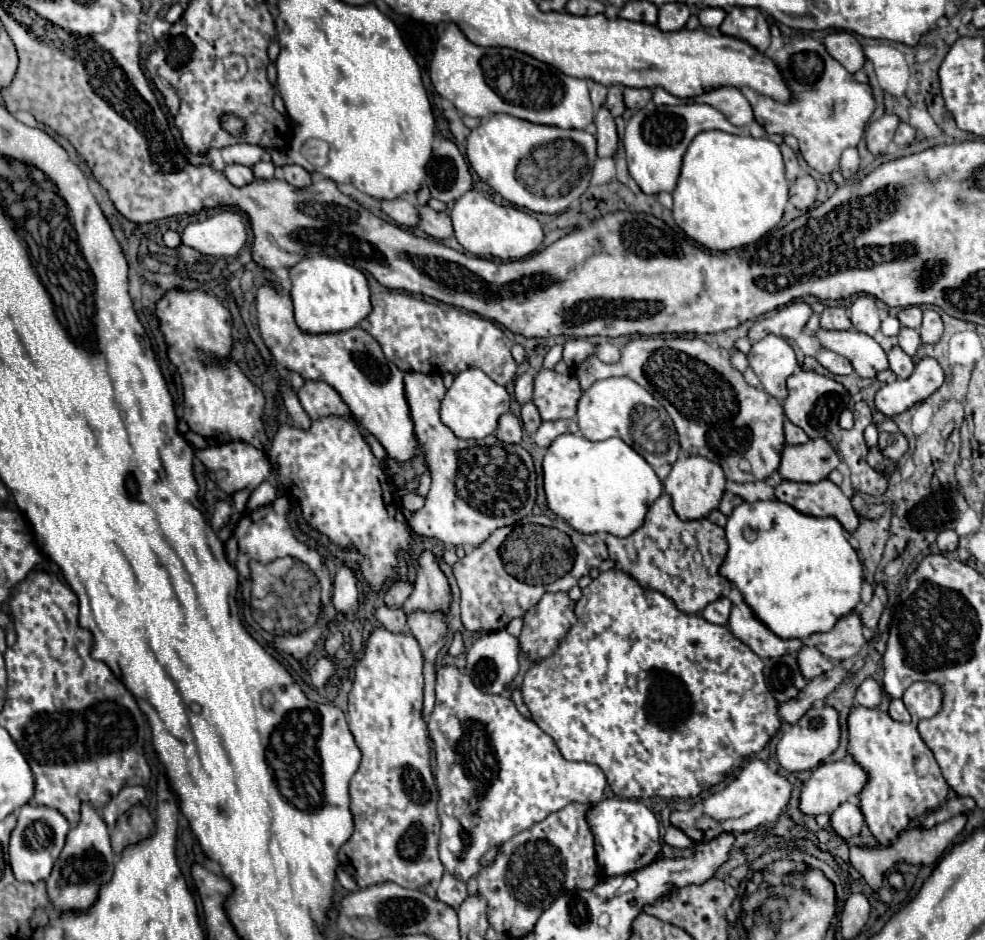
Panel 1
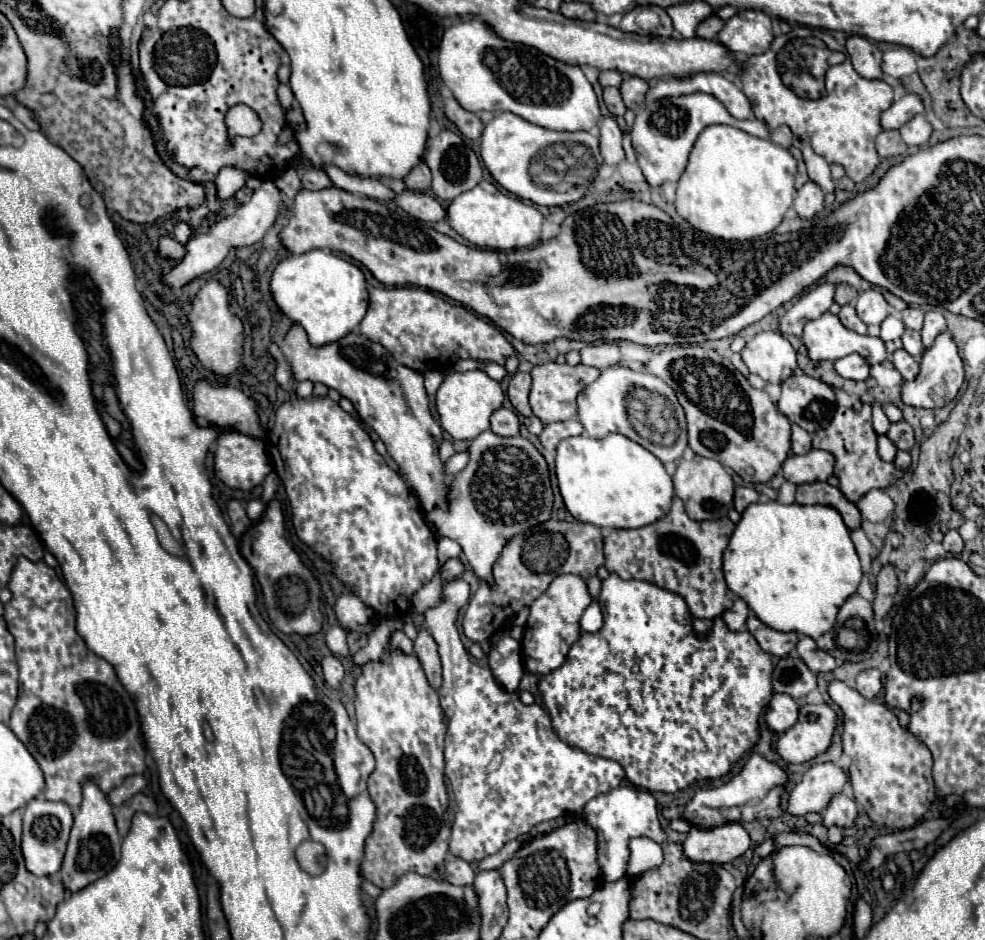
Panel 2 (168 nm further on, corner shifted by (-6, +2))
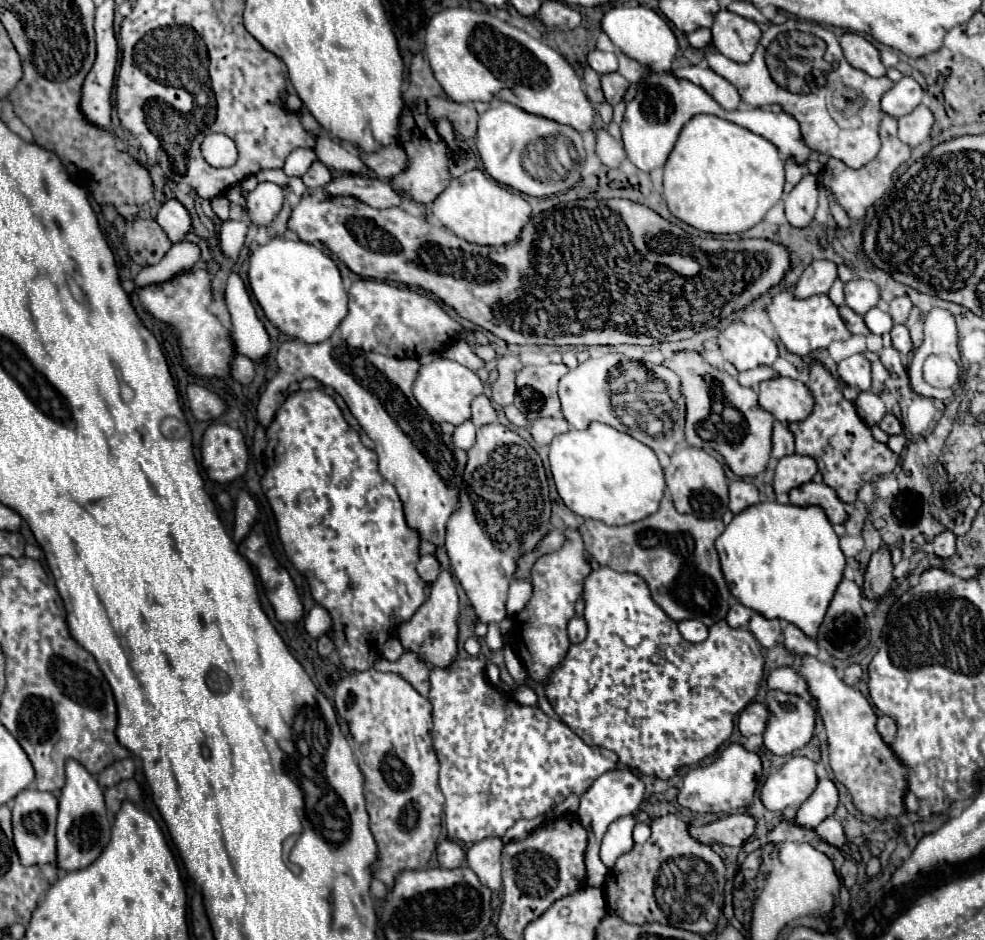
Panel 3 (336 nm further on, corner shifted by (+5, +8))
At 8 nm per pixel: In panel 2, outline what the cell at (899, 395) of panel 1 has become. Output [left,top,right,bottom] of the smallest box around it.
[902,331,964,409]

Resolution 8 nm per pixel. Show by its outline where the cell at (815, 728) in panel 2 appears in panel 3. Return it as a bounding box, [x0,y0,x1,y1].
[763,691,815,755]

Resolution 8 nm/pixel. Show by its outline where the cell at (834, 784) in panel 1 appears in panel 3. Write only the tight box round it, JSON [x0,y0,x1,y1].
[761,757,817,811]

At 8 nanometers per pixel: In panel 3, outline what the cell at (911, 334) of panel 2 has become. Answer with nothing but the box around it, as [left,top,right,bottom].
[891,325,913,353]

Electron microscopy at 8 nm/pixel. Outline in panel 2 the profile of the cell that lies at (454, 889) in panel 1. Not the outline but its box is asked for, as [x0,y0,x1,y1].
[446,857,474,885]

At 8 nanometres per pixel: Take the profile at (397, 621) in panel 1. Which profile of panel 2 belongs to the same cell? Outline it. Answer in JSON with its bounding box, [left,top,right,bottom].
[390,631,412,655]

